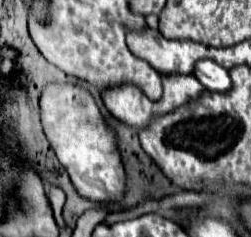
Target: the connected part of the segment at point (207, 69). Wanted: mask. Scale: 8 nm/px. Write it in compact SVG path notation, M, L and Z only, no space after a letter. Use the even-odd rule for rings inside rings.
M201 59L197 63L197 67L193 69L193 75L209 91L229 91L229 87L231 87L227 69L217 65L213 59Z

